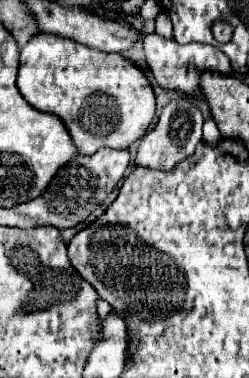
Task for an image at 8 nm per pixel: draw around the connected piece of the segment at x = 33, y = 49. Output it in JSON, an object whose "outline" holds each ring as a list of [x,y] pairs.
{"outline":[[[37,33],[25,43],[17,87],[35,109],[63,119],[83,155],[101,147],[127,149],[145,135],[155,117],[155,93],[143,69],[121,53],[95,51],[61,35]]]}

